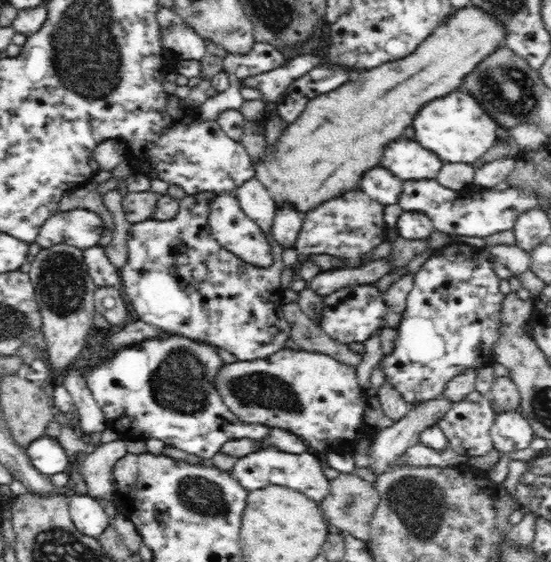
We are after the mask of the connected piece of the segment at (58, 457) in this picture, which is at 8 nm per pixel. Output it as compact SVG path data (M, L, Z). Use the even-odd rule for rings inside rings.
M43 436L34 440L26 448L32 465L40 472L51 476L65 472L69 458L61 443L53 437Z

